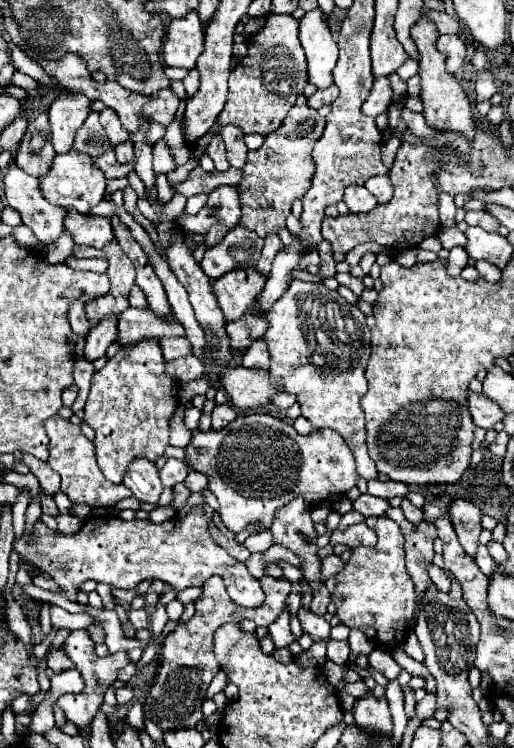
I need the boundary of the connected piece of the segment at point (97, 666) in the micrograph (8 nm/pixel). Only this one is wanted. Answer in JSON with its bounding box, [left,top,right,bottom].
[57,630,129,732]

